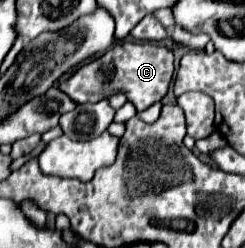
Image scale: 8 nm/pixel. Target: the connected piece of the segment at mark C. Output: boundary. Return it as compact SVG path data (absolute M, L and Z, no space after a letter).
M121 41L115 43L109 51L105 51L99 59L91 59L77 67L71 77L59 83L59 89L73 99L73 103L97 103L101 99L111 97L113 93L125 93L127 99L135 105L137 113L145 111L153 103L161 101L169 89L173 77L173 51L169 47L157 43L135 43Z

